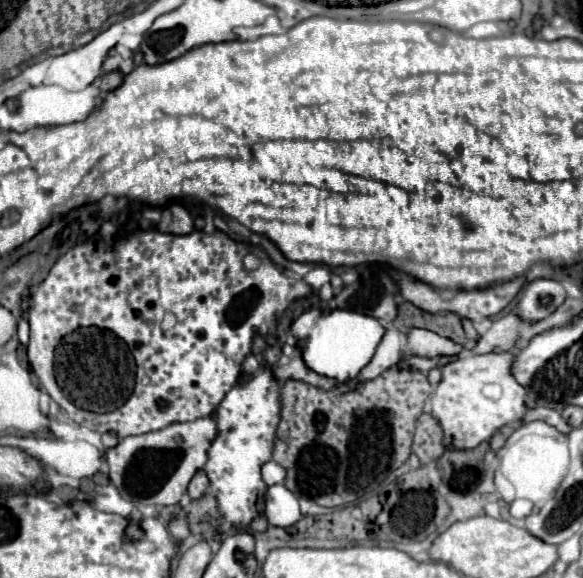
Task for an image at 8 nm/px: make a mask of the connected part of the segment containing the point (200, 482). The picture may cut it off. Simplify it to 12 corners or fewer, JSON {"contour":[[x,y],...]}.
{"contour":[[198,470],[190,480],[190,498],[200,498],[208,480],[204,470]]}

